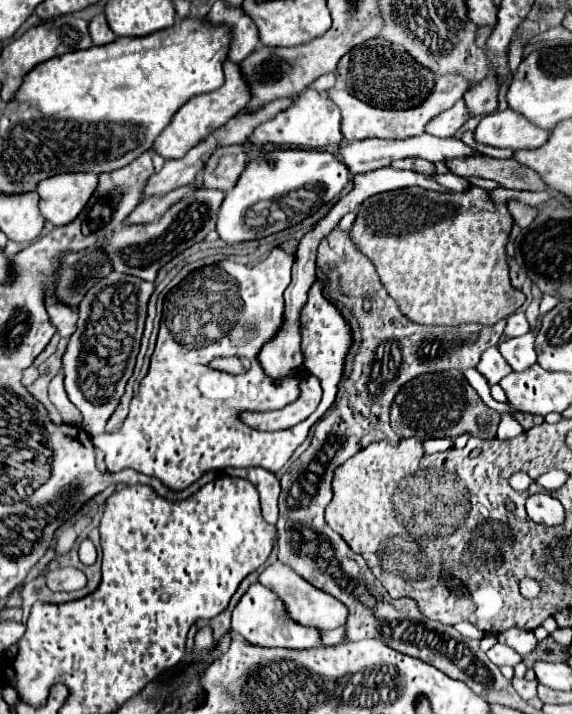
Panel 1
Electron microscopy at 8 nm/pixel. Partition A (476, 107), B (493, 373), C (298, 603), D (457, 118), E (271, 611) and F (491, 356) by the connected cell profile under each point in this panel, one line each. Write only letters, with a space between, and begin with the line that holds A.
A
B F
C
D
E

